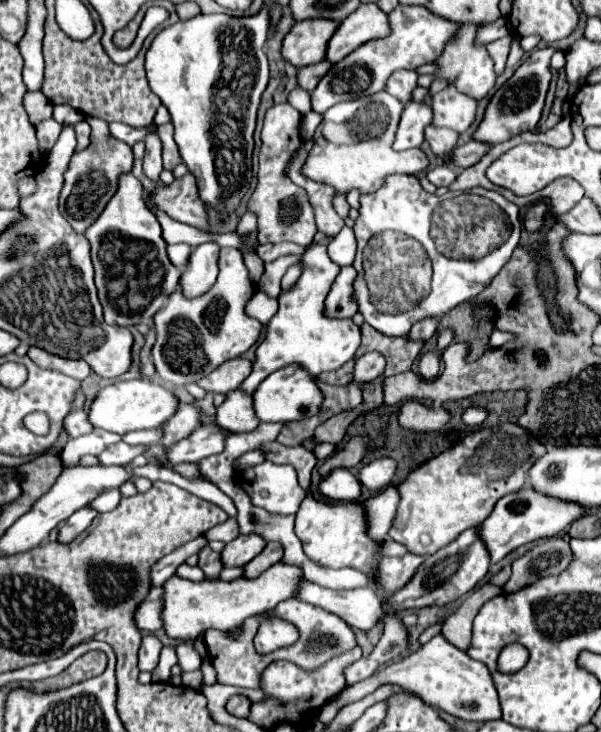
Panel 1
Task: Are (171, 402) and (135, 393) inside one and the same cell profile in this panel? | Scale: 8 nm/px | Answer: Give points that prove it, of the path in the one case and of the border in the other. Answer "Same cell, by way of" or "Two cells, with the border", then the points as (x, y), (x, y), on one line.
Same cell, by way of (153, 390)

